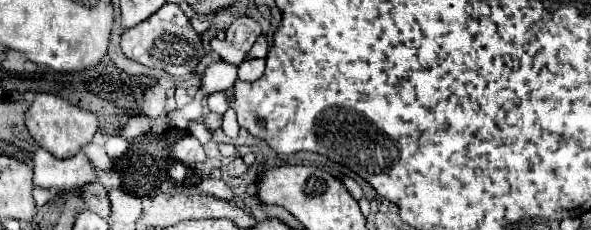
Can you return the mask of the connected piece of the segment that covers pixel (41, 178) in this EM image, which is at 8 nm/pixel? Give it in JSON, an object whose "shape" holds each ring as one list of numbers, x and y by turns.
{"shape":[[39,148,37,154,33,156,33,168,35,168,35,176,33,176,35,186,59,190,59,192,77,190,87,182,95,180,95,172,83,154,77,154,67,160,59,160,47,150]]}

